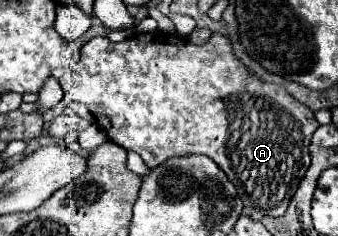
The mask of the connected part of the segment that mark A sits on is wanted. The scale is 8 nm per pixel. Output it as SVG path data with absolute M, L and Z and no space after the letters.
M161 31L139 33L121 43L113 43L107 37L93 37L81 47L81 59L71 79L75 83L75 99L87 105L95 123L117 145L139 153L147 167L185 153L203 153L211 157L235 185L237 197L247 211L281 217L309 169L309 143L319 127L313 111L293 99L283 87L263 83L249 75L245 65L233 55L225 35L213 33L201 47L177 33Z

